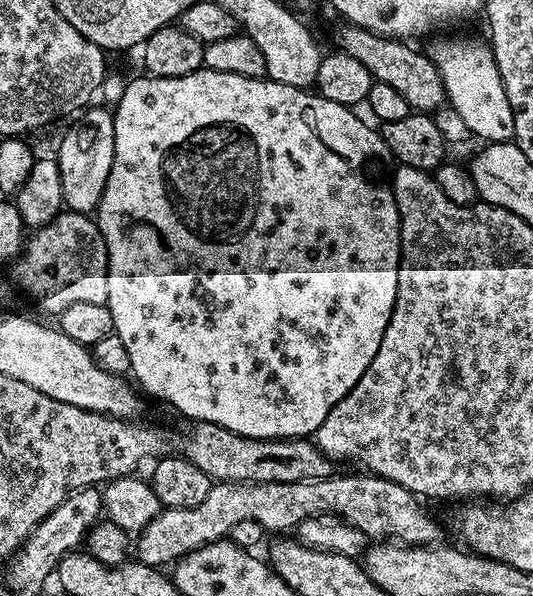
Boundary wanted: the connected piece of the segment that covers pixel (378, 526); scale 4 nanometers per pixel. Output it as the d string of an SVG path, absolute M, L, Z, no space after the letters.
M367 471L348 472L352 473L344 473L341 477L333 475L320 477L316 481L299 481L298 483L254 483L249 485L247 481L221 481L213 484L212 490L206 495L206 499L202 499L202 503L198 503L198 507L161 508L156 518L146 528L141 529L135 538L135 556L144 565L168 567L198 547L209 545L211 541L227 538L231 528L243 520L254 520L265 531L272 531L272 529L292 531L302 523L302 519L317 517L320 513L332 513L334 516L342 518L343 521L350 522L370 539L387 539L389 542L402 545L431 546L435 546L441 540L439 523L420 506L423 504L421 498L416 494L406 491L406 487L402 487L390 479L375 476Z

